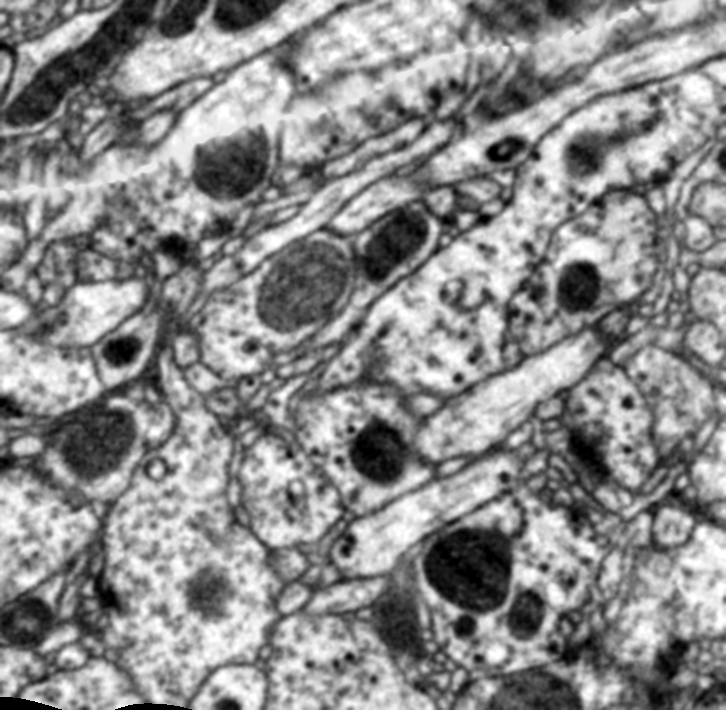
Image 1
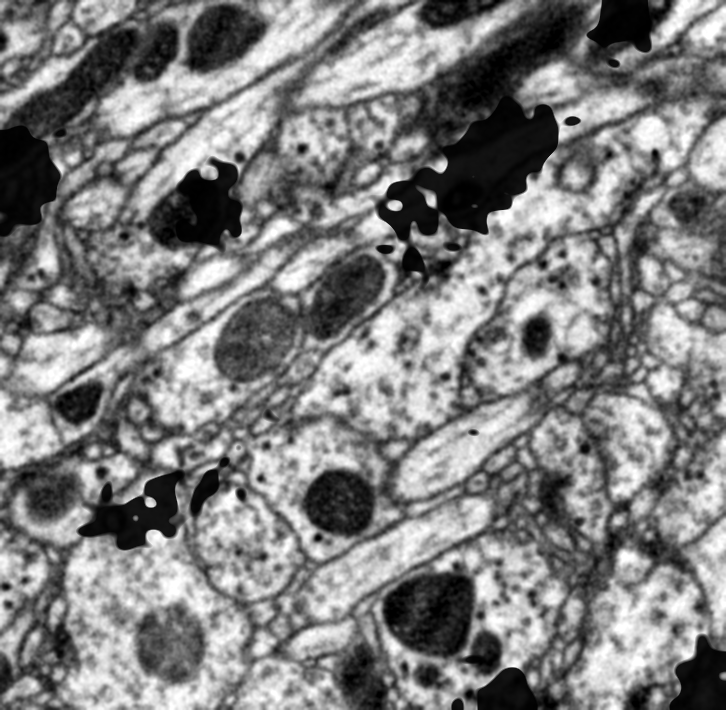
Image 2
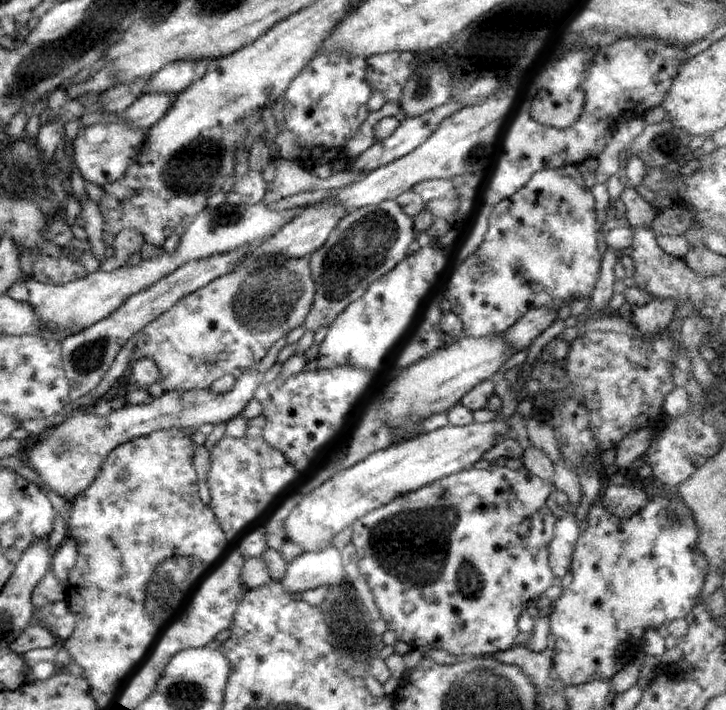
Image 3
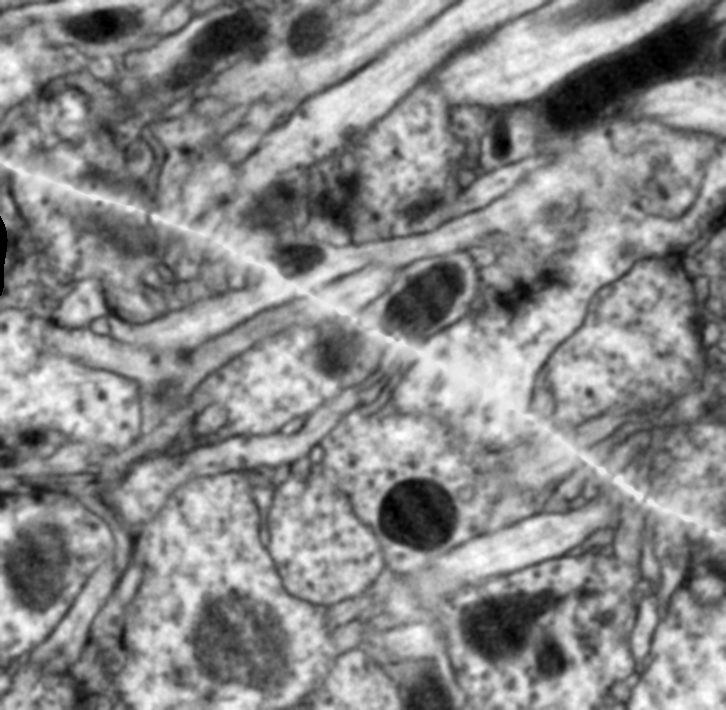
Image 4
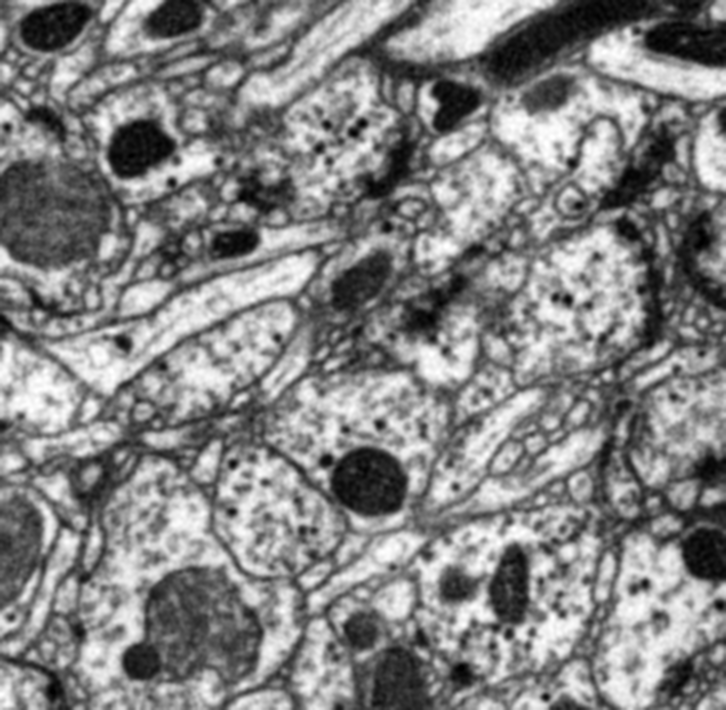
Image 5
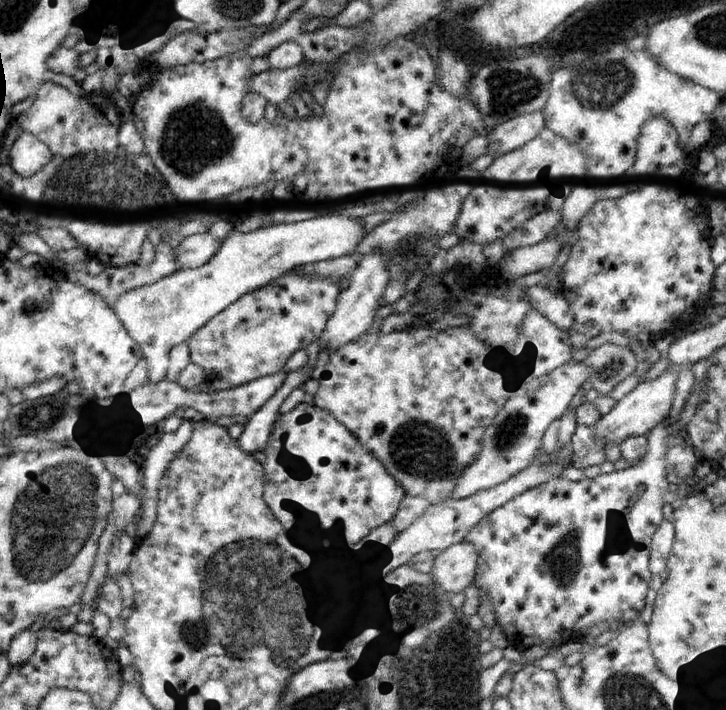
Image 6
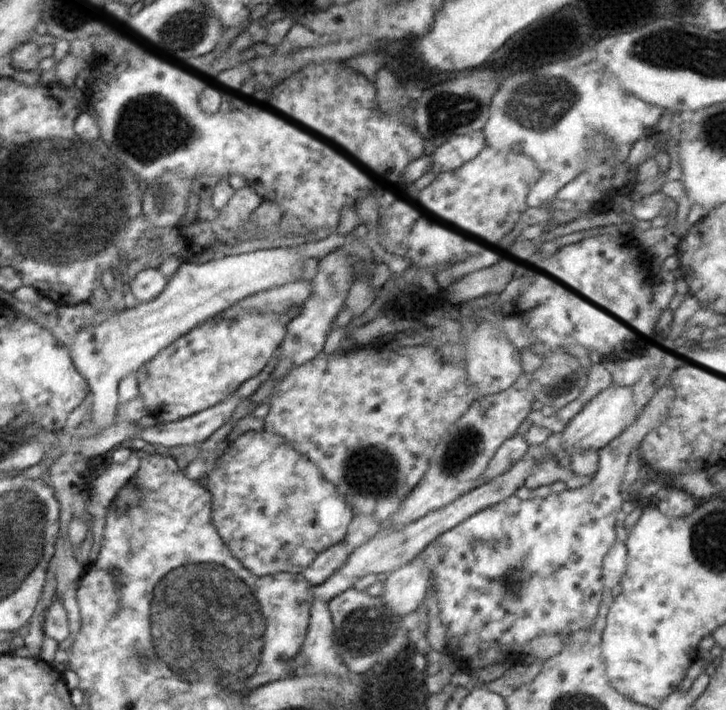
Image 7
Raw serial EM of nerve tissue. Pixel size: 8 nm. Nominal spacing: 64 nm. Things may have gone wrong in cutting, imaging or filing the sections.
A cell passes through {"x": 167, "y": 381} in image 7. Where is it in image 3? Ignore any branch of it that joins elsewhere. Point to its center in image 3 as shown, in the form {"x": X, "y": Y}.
{"x": 220, "y": 330}

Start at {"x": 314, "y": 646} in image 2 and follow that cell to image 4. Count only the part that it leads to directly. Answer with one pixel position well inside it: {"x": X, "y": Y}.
{"x": 412, "y": 641}

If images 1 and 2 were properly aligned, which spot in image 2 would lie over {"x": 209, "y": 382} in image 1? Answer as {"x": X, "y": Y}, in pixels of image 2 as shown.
{"x": 165, "y": 434}

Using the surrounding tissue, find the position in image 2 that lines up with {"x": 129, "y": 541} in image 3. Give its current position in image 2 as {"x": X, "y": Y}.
{"x": 119, "y": 587}

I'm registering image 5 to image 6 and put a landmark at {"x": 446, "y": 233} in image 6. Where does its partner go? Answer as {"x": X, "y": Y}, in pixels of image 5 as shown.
{"x": 392, "y": 270}

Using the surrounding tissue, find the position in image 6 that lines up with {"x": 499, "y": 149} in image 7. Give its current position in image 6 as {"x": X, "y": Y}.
{"x": 560, "y": 130}

